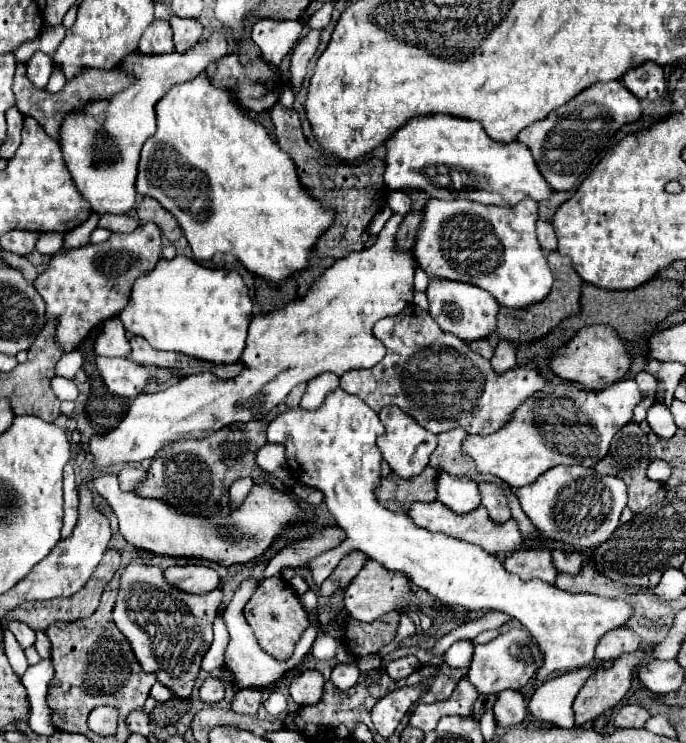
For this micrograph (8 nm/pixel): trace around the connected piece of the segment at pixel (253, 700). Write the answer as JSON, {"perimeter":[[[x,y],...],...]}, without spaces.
{"perimeter":[[[240,689],[232,699],[232,711],[256,715],[260,707],[260,691],[258,689]]]}

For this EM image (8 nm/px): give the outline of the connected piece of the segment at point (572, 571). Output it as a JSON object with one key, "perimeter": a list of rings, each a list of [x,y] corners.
{"perimeter":[[[552,551],[552,559],[558,571],[564,571],[568,575],[576,575],[576,571],[582,569],[582,555],[578,551]]]}

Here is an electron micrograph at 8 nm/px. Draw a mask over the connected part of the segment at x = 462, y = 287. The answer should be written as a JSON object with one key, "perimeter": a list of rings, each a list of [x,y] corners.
{"perimeter":[[[432,279],[426,289],[428,301],[430,301],[430,315],[440,325],[442,331],[448,331],[464,341],[476,341],[488,337],[496,329],[496,317],[498,317],[498,303],[488,295],[488,291],[480,287],[472,287],[468,283],[456,283],[456,281],[442,281]]]}

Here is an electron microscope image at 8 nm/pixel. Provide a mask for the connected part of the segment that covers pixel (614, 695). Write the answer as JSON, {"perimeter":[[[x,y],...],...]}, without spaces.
{"perimeter":[[[644,649],[622,655],[620,659],[616,659],[614,667],[600,671],[586,681],[574,701],[574,721],[578,727],[594,721],[598,715],[618,705],[618,701],[630,689],[634,667],[644,659],[644,655]]]}

